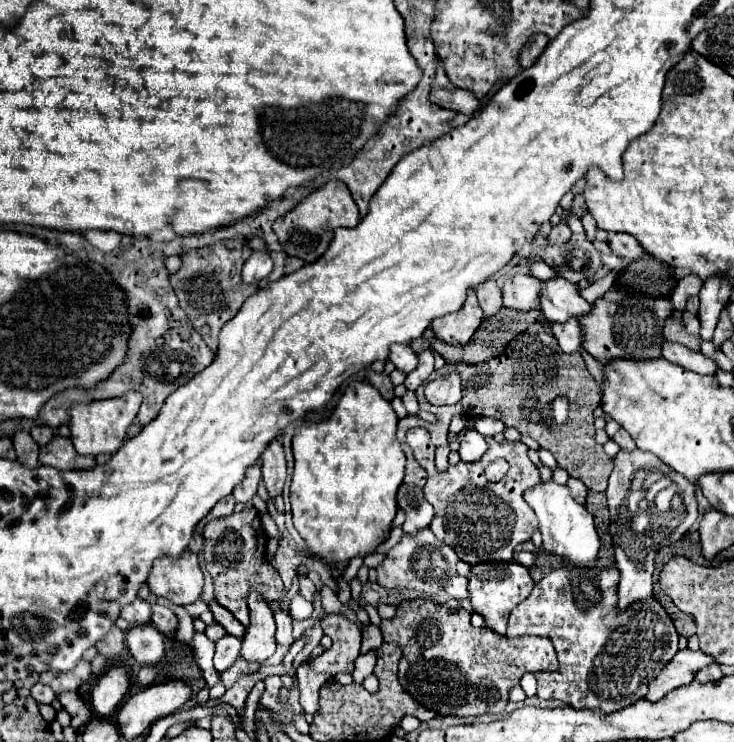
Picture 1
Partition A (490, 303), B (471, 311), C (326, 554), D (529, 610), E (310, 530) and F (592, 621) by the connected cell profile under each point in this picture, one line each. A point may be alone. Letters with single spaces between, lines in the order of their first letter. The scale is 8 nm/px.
A
B
C E
D F

